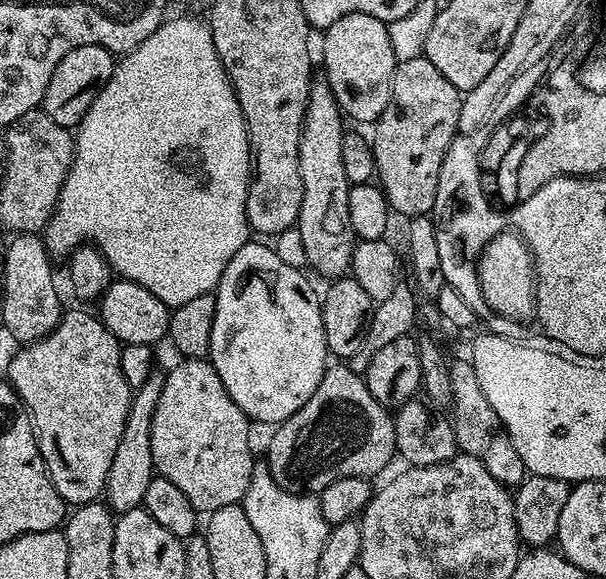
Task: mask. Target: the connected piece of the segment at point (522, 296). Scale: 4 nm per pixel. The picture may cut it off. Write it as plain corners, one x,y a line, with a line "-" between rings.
504,232
492,242
487,243
478,260
479,283
481,292
489,308
502,318
510,318
517,323
526,323
535,318
535,260
531,249
515,232

